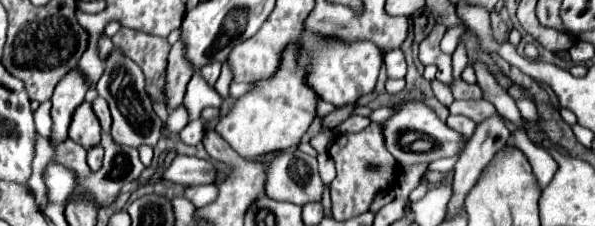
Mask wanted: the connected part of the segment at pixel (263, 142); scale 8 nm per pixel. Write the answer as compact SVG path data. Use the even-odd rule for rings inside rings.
M290 45L284 51L282 69L276 73L276 77L258 81L258 87L250 91L248 95L240 97L236 105L230 109L226 117L220 119L216 125L216 133L244 159L258 159L262 155L286 151L290 147L296 147L306 133L308 125L312 123L316 115L316 93L304 87L302 77L304 69L296 65L298 49Z

